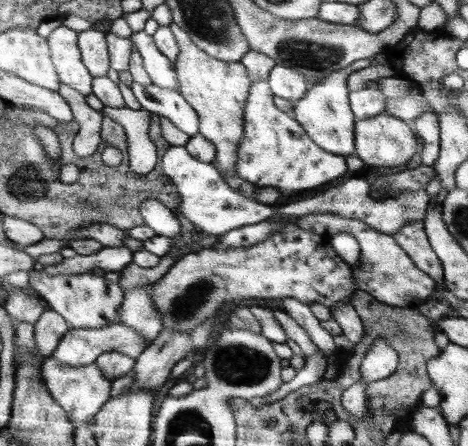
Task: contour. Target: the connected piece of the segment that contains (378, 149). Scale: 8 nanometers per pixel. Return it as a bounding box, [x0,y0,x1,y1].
[353,114,416,168]

